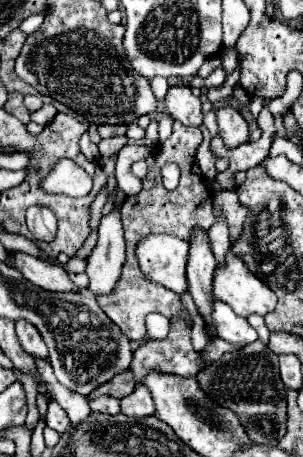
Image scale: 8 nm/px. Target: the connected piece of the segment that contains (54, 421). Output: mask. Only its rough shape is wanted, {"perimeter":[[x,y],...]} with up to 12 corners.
{"perimeter":[[48,402],[46,426],[64,434],[70,426],[66,412]]}

